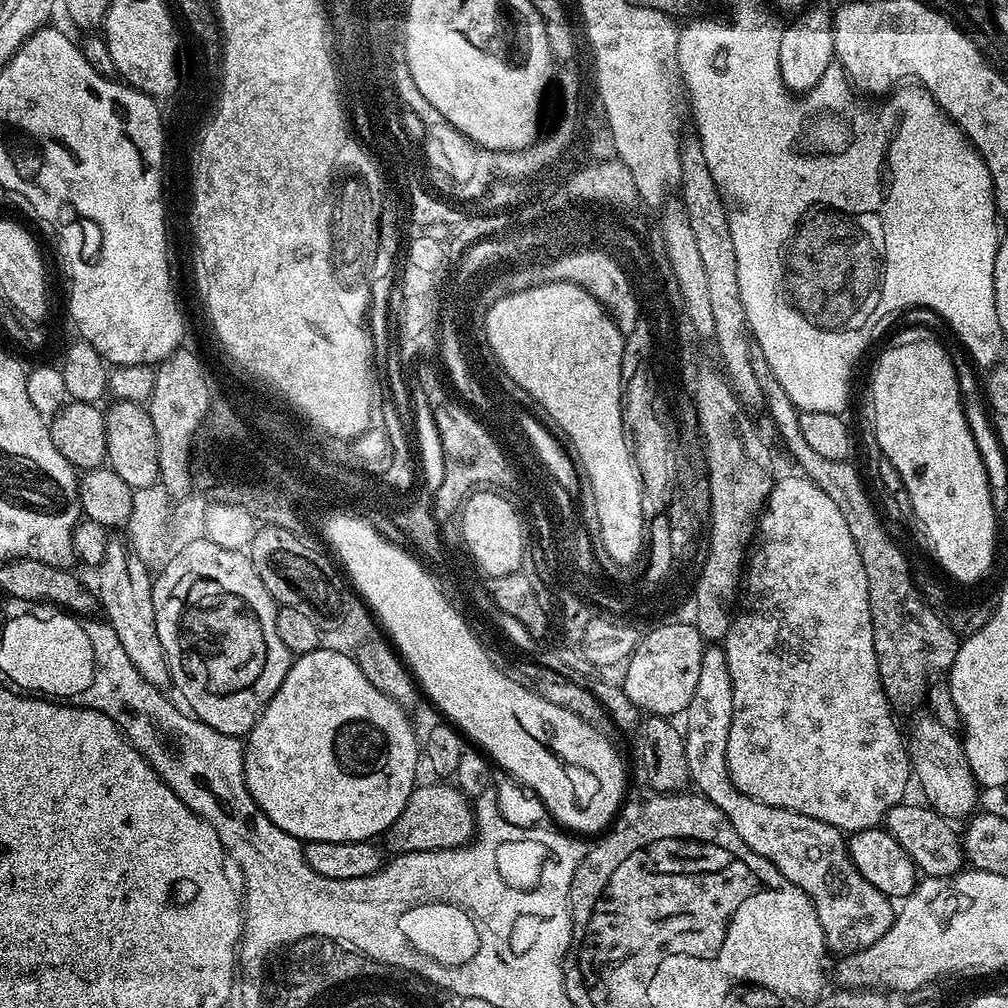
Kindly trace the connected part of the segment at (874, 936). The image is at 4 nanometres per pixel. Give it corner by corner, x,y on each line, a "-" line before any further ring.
712,642
707,645
702,654
702,671
698,674
698,686
694,689
694,698
690,698
690,706
686,713
688,728
683,729
684,745
686,746
686,766
688,767
688,779
694,785
695,791
704,796
726,818
730,818
730,826
738,830
738,838
754,850
754,854
762,854
762,858
770,861
775,868
794,886
801,888
814,902
814,910
818,910
818,922
822,922
824,942
829,949
836,954
849,952
861,952
862,949
878,942
886,930
896,920
897,909
893,901
882,894
854,866
854,862
848,853
848,842
845,833
839,828
830,826
826,822
818,822
818,818
810,818
806,814
798,814
794,810
786,810
782,806
766,806
766,802
758,802
746,794
742,794
730,778
730,770
726,762
726,742
730,730
730,718
734,714
734,690
730,682
730,666
726,666
726,654
719,643

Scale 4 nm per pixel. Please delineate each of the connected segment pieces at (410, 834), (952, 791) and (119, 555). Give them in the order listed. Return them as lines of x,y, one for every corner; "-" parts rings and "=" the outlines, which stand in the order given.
421,783
412,789
406,810
398,814
386,833
389,853
446,852
465,847
475,837
476,814
469,797
451,783
432,783
436,784
=
930,714
923,715
918,717
913,722
912,729
909,732
907,729
906,732
908,763
912,766
915,783
920,783
927,807
933,808
940,816
951,821
955,821
956,816
968,818
977,811
976,799
982,792
970,770
961,737
946,730
946,726
942,726
942,722
938,722
=
109,539
106,546
106,558
102,558
98,569
98,604
102,612
104,608
103,619
112,627
114,634
118,634
118,642
122,642
126,658
130,658
142,678
157,686
168,686
172,675
166,662
166,650
162,650
162,642
158,642
158,626
154,622
154,580
146,569
140,568
131,547
121,540

